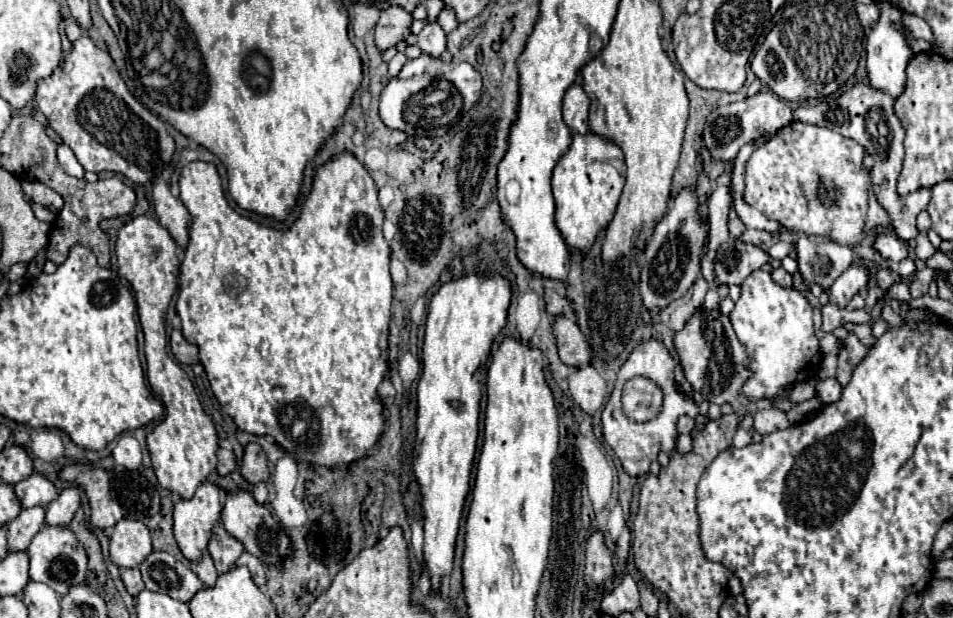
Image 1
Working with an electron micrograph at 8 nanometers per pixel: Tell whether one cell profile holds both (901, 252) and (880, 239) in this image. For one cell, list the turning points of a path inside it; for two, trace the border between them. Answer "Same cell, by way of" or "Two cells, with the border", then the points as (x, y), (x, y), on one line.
Same cell, by way of (891, 243)

